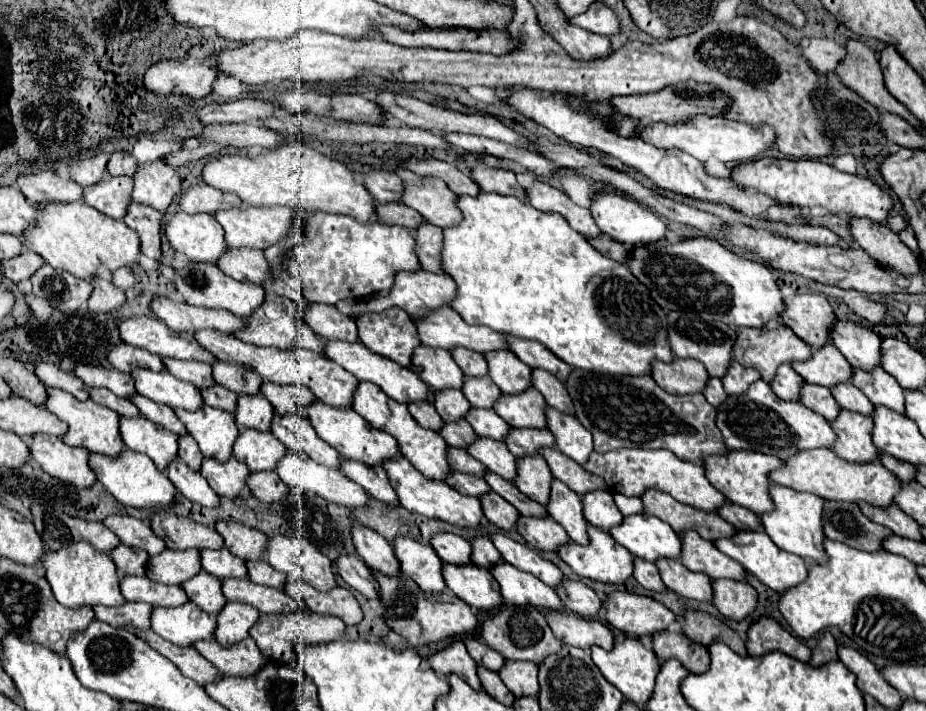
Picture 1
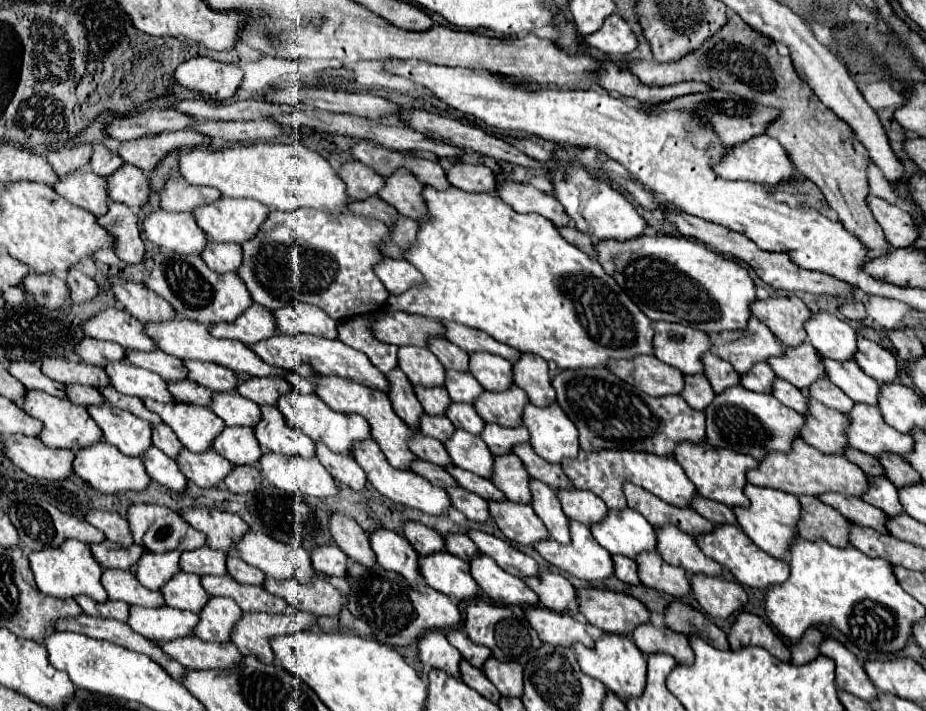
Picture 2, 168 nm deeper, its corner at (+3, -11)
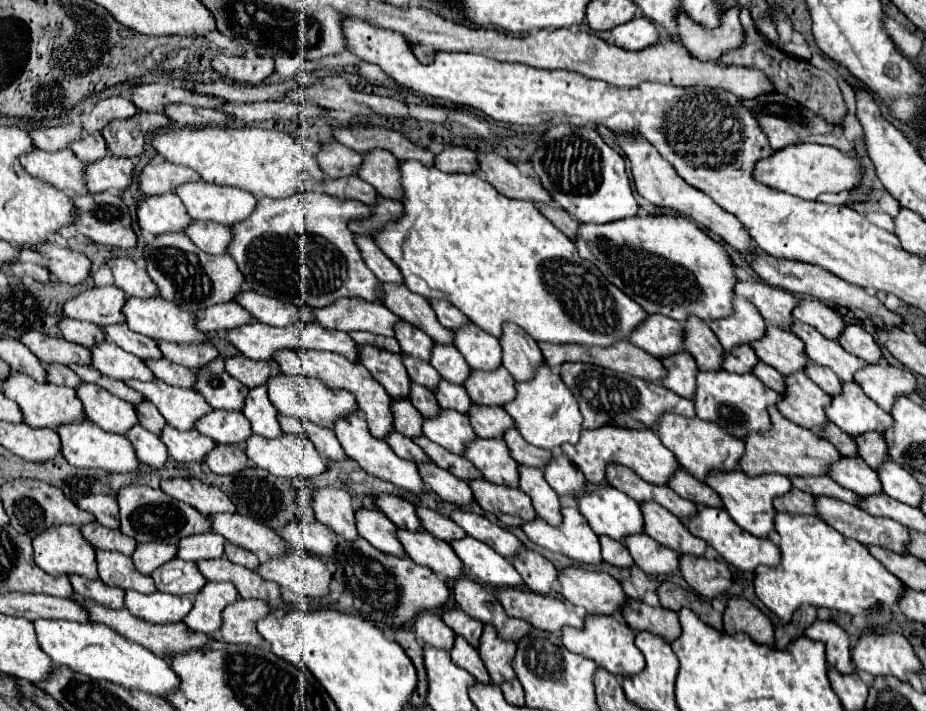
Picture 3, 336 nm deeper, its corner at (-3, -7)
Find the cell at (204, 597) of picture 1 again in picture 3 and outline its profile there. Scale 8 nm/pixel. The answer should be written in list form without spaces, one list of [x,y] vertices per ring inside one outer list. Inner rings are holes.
[[[179,557],[155,569],[151,577],[159,591],[171,595],[189,595],[189,597],[195,597],[197,591],[201,591],[201,587],[207,583],[207,579],[201,575],[195,563],[183,561]]]

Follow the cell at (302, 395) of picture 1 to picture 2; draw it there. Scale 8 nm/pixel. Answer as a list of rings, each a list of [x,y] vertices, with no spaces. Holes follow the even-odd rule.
[[[249,377],[249,379],[241,381],[235,391],[239,395],[255,401],[257,405],[267,403],[267,405],[275,407],[277,399],[281,395],[285,395],[287,391],[293,391],[293,387],[289,387],[289,381],[283,377]]]

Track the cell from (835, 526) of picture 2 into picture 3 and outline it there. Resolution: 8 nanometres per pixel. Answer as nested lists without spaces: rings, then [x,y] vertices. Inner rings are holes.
[[[793,489],[783,497],[777,497],[773,501],[775,509],[779,513],[791,513],[791,515],[819,515],[815,507],[815,497],[811,493]]]

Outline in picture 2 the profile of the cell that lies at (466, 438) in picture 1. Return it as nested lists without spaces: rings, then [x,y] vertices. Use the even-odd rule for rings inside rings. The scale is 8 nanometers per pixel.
[[[421,415],[421,427],[423,427],[423,435],[429,435],[433,439],[445,441],[449,435],[453,435],[455,427],[453,423],[449,423],[449,419],[445,415]]]

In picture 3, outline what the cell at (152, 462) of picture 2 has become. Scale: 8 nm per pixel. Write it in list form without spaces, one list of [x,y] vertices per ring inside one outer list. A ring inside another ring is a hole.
[[[137,425],[127,433],[127,439],[133,443],[135,453],[141,463],[145,463],[153,469],[161,469],[167,465],[167,459],[169,459],[167,447],[155,433]]]

